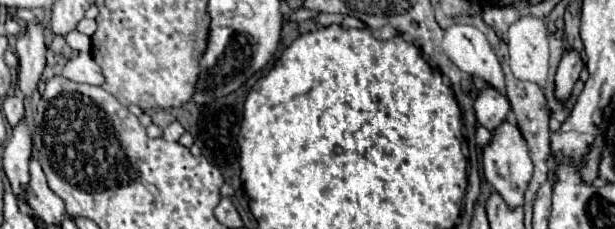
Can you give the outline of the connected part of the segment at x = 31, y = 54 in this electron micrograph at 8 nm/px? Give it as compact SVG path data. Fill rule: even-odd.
M29 24L27 30L17 38L19 58L19 90L23 96L33 96L45 68L47 46L43 38L43 24Z

